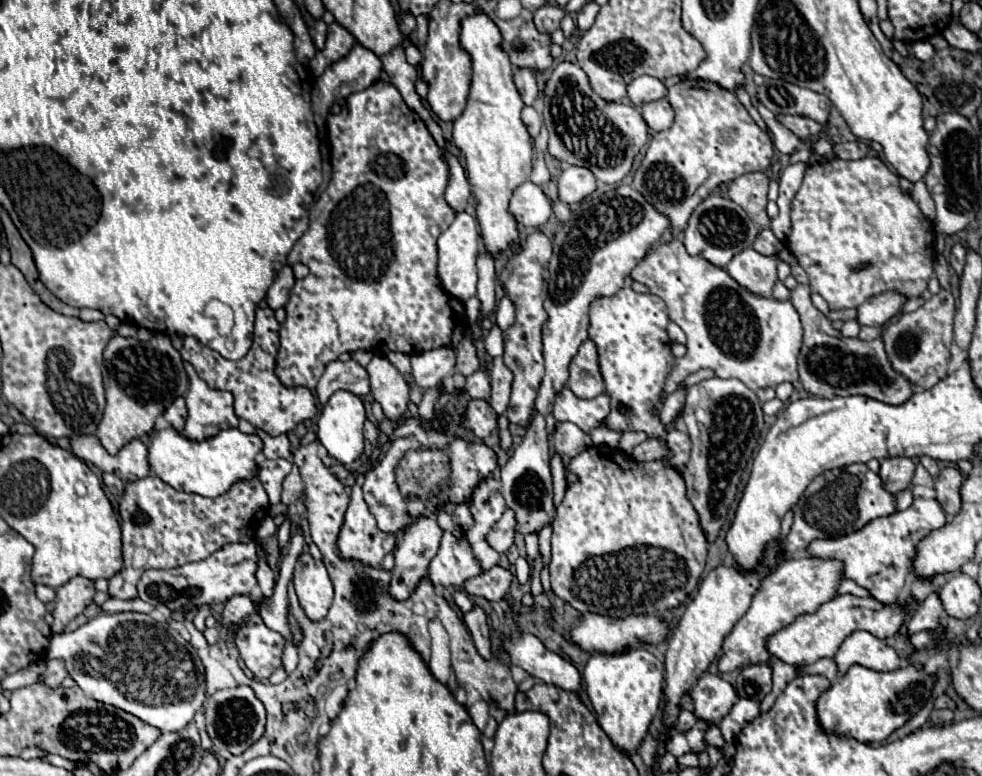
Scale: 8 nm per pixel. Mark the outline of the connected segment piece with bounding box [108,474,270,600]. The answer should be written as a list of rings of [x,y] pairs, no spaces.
[[[154,474],[126,484],[120,498],[124,566],[108,580],[108,594],[120,600],[134,600],[136,584],[148,568],[178,568],[188,562],[204,560],[226,544],[252,542],[256,528],[268,516],[268,510],[268,494],[258,478],[238,482],[218,498],[178,492]]]

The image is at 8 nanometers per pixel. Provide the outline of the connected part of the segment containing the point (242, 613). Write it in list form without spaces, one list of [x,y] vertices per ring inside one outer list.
[[[232,596],[228,602],[226,602],[226,608],[224,608],[224,624],[230,626],[232,622],[242,622],[248,614],[256,612],[256,604],[250,596]]]

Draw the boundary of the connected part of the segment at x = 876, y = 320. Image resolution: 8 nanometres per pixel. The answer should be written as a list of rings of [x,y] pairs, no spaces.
[[[882,292],[878,296],[868,298],[858,306],[858,322],[862,326],[878,326],[892,318],[906,304],[906,296],[900,292]]]

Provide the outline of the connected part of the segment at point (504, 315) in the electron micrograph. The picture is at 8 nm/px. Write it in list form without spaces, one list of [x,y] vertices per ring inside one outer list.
[[[504,296],[496,308],[496,324],[504,332],[508,326],[512,326],[516,320],[516,306],[512,304],[512,298]]]

